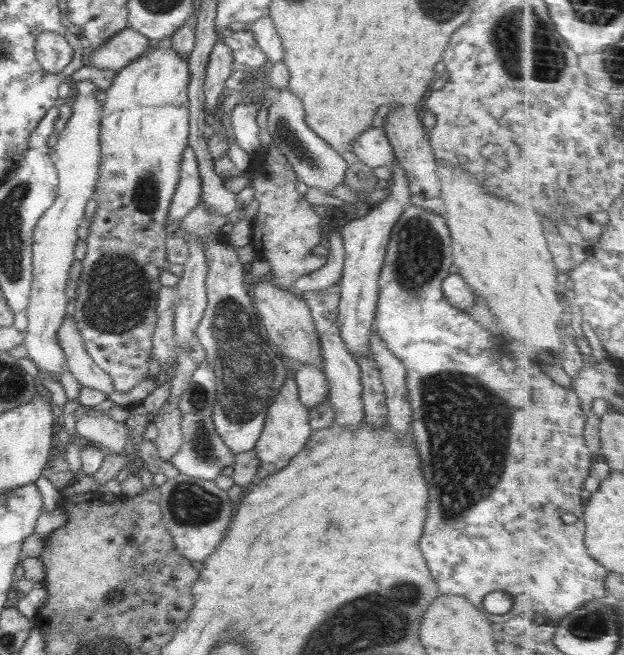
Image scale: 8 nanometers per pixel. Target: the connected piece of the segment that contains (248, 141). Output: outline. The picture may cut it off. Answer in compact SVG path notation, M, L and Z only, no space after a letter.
M238 104L233 108L231 116L236 143L242 150L250 154L263 148L258 137L256 114L257 107L244 107L242 104Z

